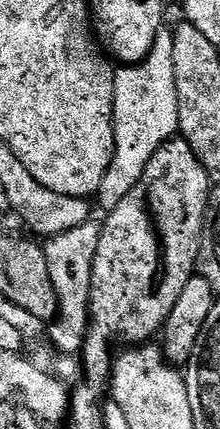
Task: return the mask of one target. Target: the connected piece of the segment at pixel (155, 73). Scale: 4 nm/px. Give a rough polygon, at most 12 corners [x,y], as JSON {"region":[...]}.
{"region":[[173,49],[115,77],[110,189],[139,188],[183,121]]}

